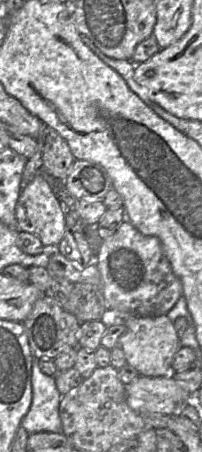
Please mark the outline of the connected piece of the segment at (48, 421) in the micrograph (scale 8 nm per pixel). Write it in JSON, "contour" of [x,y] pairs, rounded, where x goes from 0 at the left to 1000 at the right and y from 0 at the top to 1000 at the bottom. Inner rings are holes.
{"contour":[[[193,794],[158,803],[158,889],[104,931],[104,942],[144,958],[243,956],[312,960],[292,918],[302,872],[282,863],[272,834],[218,827],[193,812]]]}

